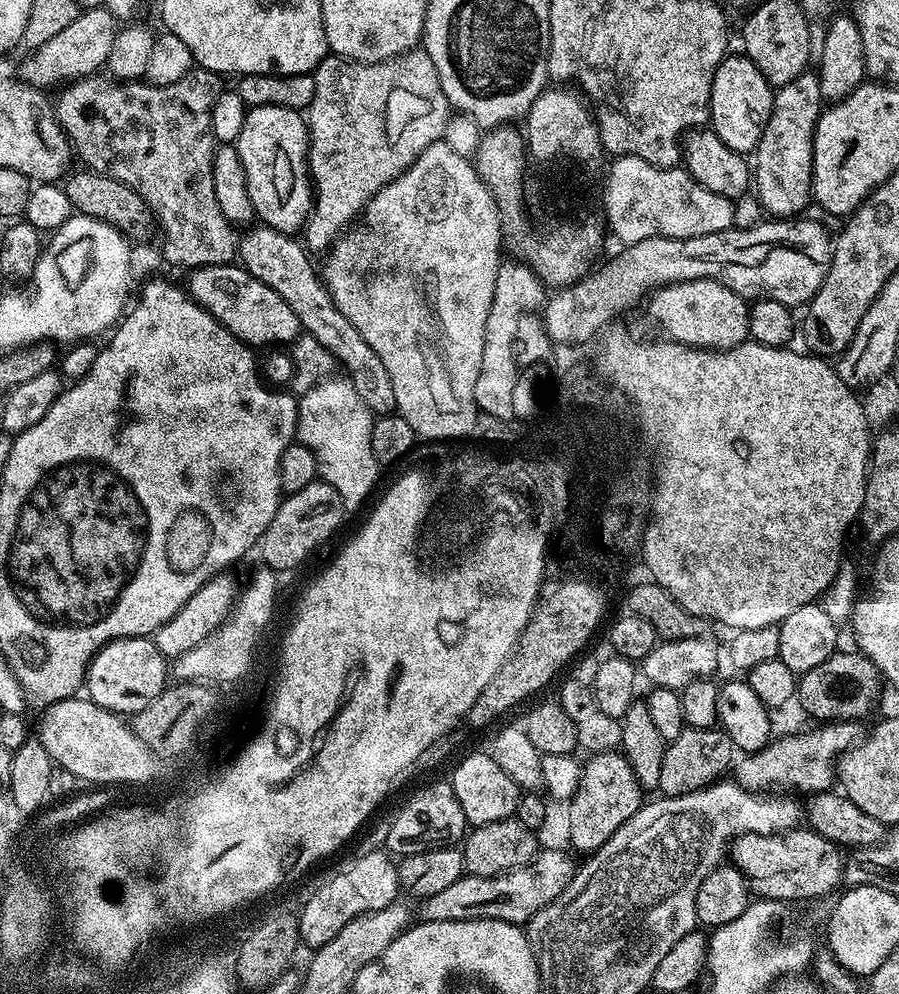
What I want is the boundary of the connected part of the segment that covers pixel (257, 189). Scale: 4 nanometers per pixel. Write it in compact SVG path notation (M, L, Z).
M258 104L247 109L242 130L234 143L253 213L261 216L264 219L261 221L267 227L277 228L280 232L299 233L311 211L313 189L307 179L296 184L296 172L292 169L292 152L303 157L307 138L305 117L297 109L283 108L277 104Z

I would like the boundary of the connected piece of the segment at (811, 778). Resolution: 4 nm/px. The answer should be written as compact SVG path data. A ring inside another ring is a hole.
M838 720L835 722L824 722L813 732L796 732L793 736L784 736L773 739L765 748L757 752L749 752L741 755L734 764L735 783L742 784L752 792L760 792L761 790L772 790L777 784L777 789L792 790L788 788L797 788L800 792L808 792L807 794L815 794L819 792L829 791L834 784L834 765L837 763L838 757L847 752L853 744L859 744L866 735L866 728L863 723L854 720Z

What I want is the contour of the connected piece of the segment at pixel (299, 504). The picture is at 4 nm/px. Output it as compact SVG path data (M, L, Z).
M325 482L310 483L281 499L270 526L258 541L258 553L273 573L288 572L298 567L323 540L335 534L343 516L346 516L346 511L338 490Z

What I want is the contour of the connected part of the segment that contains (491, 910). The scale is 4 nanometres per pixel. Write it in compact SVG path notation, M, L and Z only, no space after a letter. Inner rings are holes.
M548 848L537 851L536 859L530 864L525 864L522 868L514 868L510 872L499 872L497 876L470 876L462 875L458 882L446 886L438 894L430 894L419 901L419 919L423 922L446 922L447 920L475 920L483 918L485 920L505 920L511 924L521 926L527 925L527 920L535 914L539 908L544 908L547 904L552 904L568 888L568 883L572 880L572 860L573 857L567 851L559 852L556 848Z

